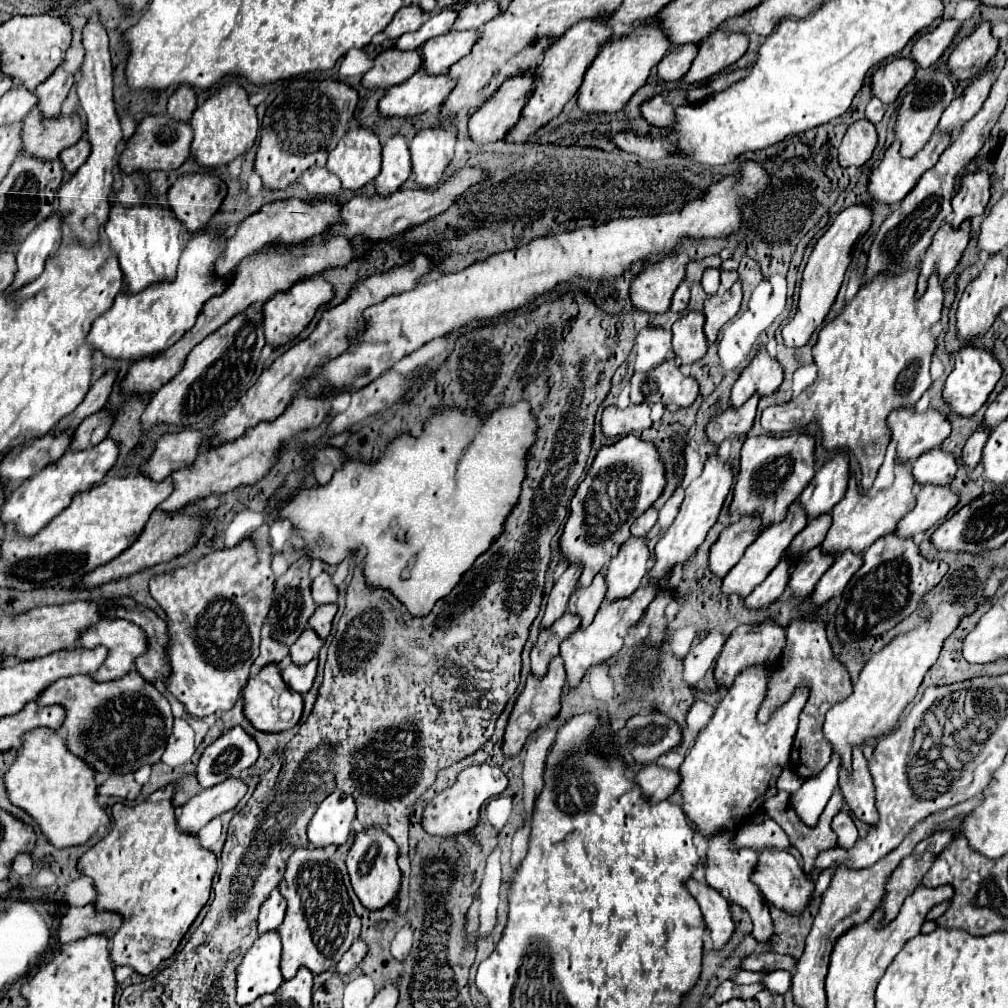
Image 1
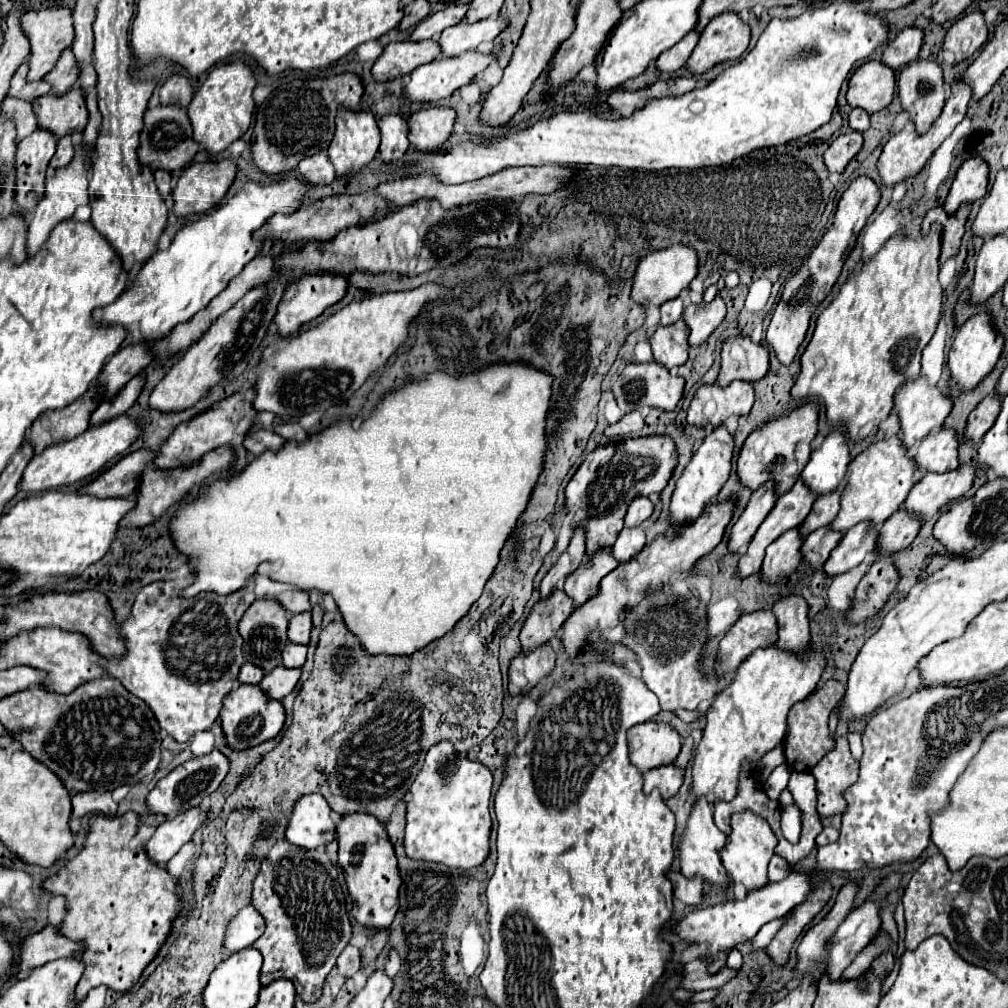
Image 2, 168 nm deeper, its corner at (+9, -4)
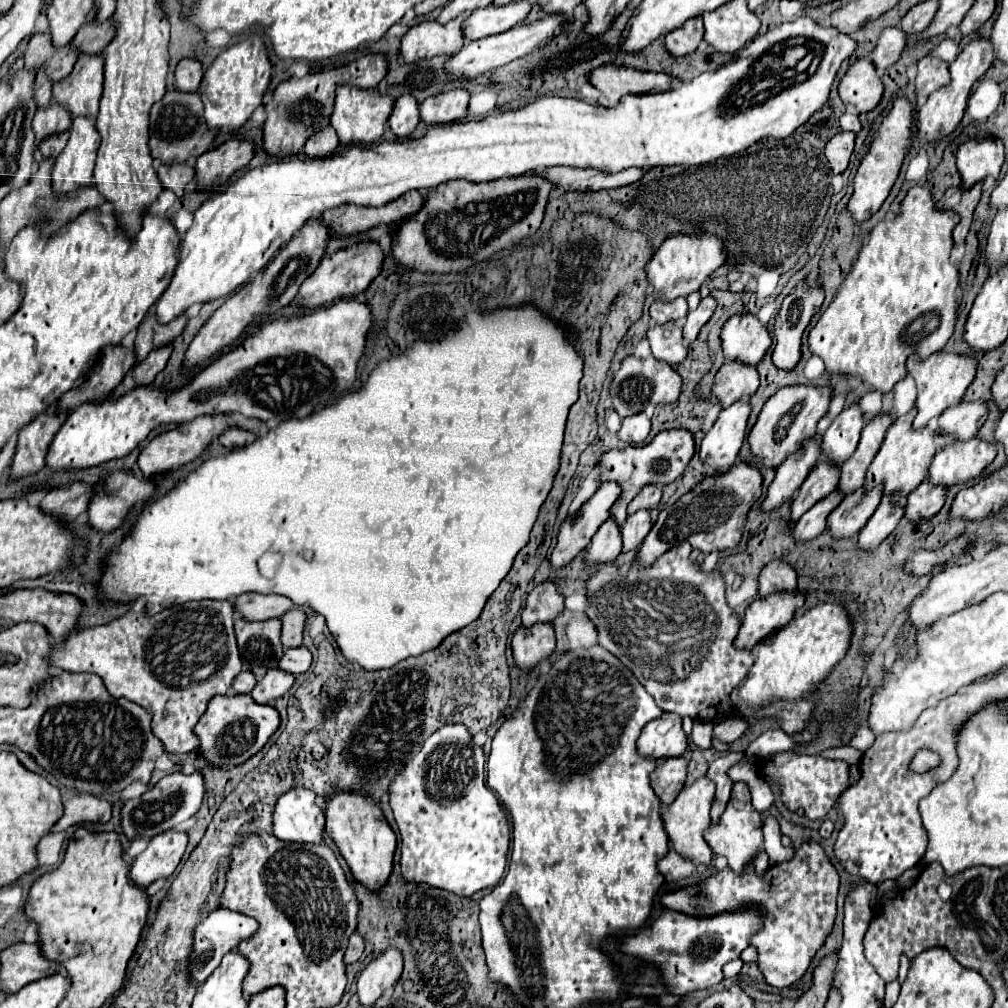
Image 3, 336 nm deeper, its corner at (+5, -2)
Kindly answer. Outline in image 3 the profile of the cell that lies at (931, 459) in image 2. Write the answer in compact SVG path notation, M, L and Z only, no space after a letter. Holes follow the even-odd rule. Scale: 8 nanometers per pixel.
M971 400L961 402L939 416L939 432L949 434L957 440L969 440L977 434L977 430L987 420L987 402L985 400Z

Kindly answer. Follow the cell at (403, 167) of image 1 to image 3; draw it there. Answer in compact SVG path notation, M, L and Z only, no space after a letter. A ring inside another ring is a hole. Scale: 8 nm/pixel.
M403 94L395 102L395 110L389 118L389 126L395 132L395 136L405 138L411 136L411 132L419 124L419 104L411 94Z

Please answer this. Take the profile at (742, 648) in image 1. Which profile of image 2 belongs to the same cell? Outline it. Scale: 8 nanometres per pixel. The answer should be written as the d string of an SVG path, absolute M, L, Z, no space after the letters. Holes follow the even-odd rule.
M769 610L741 614L719 642L719 656L715 660L715 676L723 678L737 670L737 666L757 648L769 648L777 642L777 620Z

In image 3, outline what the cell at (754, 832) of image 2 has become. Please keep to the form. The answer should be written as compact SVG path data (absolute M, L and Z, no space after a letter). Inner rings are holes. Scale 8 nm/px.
M737 782L733 786L733 792L731 792L731 800L725 808L725 812L721 814L719 818L719 824L713 824L705 830L705 840L709 844L709 848L719 854L719 856L725 856L731 870L733 872L743 872L745 864L751 864L755 854L759 852L761 844L763 844L763 822L761 822L761 816L759 812L753 808L751 804L751 794L749 794L749 788L743 784L743 782Z

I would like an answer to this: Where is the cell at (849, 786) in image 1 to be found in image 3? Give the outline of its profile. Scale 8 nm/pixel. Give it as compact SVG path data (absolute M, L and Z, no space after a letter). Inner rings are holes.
M777 752L769 758L759 760L757 772L769 786L779 786L781 790L781 802L789 812L797 812L799 808L805 810L805 816L809 820L819 820L825 818L825 814L833 808L835 800L839 794L849 786L849 764L843 760L827 760L823 756L807 756L807 754L797 754L797 752Z

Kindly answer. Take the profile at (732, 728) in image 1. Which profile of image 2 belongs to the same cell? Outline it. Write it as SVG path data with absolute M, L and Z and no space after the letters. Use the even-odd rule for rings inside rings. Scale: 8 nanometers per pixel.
M771 646L755 650L737 668L733 682L711 704L701 742L695 748L691 794L697 800L709 796L715 800L733 800L737 796L743 764L749 762L751 770L755 770L763 754L783 742L789 708L815 690L823 666L825 660L813 652L807 658L799 658Z

